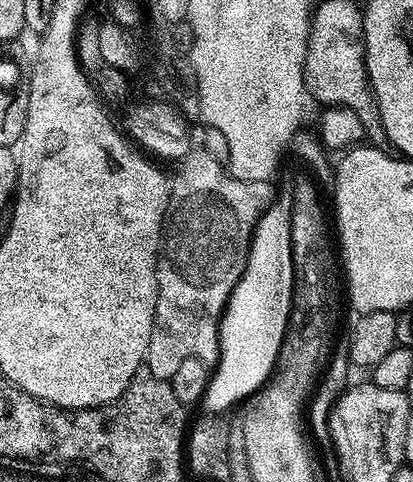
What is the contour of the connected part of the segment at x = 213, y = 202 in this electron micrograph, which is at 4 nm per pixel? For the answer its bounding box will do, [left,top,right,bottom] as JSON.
[146,150,277,381]

